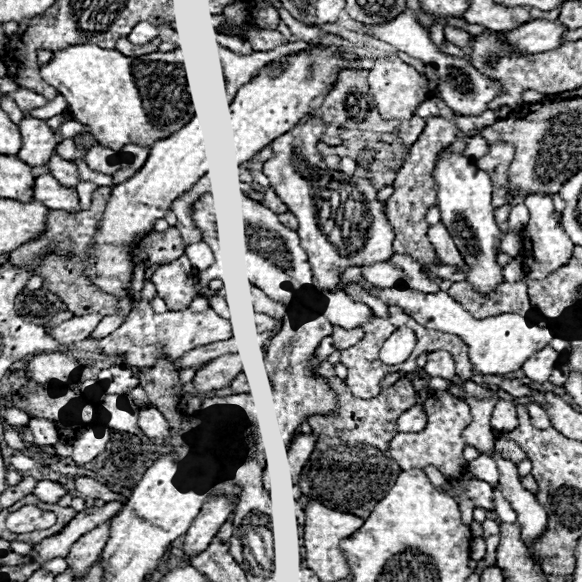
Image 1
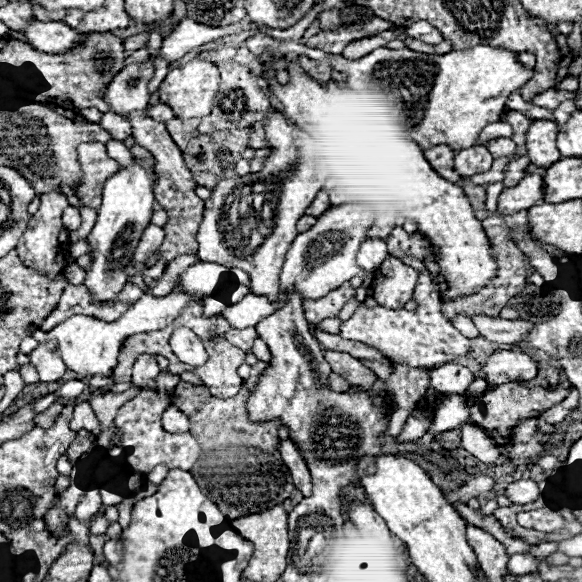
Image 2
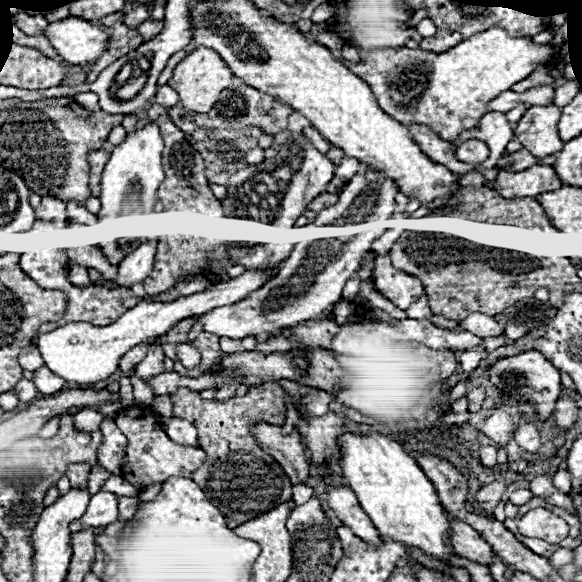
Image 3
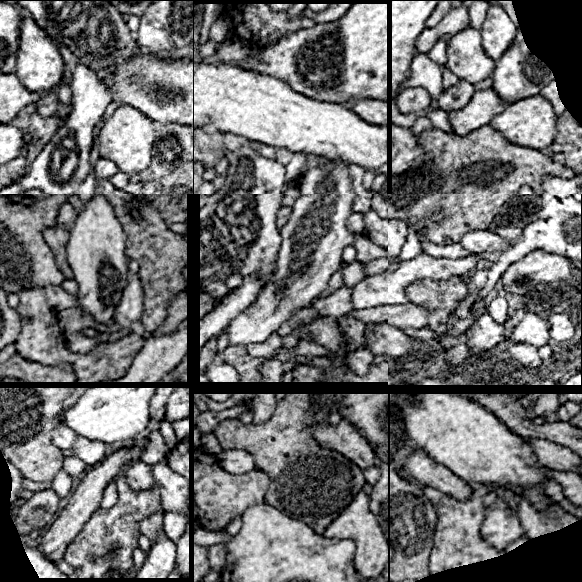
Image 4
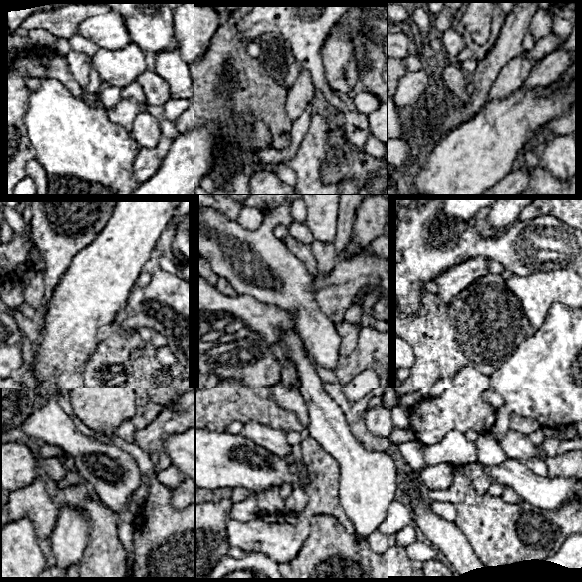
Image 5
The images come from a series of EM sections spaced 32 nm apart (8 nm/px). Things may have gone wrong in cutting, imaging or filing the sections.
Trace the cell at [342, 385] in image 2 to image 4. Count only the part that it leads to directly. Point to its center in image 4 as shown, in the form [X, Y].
[360, 362]

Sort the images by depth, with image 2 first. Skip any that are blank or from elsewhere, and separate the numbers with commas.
2, 1, 5, 4, 3

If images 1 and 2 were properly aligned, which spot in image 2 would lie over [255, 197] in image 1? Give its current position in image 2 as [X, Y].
[339, 199]

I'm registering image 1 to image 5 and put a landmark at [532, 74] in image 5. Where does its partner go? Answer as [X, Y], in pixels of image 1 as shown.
[91, 564]

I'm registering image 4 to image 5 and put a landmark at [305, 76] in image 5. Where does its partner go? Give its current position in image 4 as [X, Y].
[508, 244]

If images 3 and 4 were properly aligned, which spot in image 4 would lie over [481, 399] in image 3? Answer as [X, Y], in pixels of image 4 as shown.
[503, 309]

